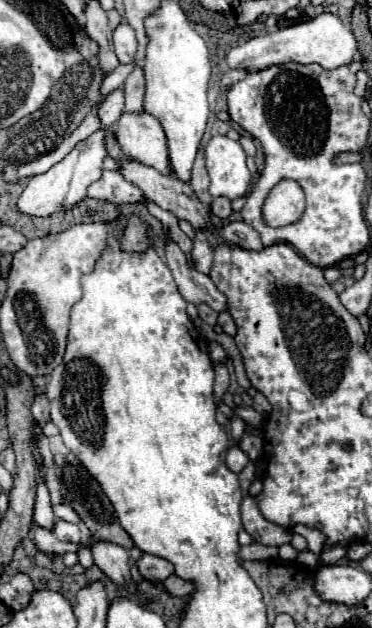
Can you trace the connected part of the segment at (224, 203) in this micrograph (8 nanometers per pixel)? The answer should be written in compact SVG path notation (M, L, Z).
M215 197L211 203L211 211L213 215L217 215L219 219L227 219L233 211L231 211L231 201L227 197Z

